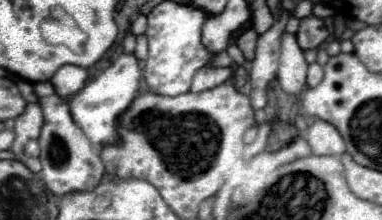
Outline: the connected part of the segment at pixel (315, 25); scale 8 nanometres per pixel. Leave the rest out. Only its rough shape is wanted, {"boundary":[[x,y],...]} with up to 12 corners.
{"boundary":[[307,16],[299,24],[297,42],[303,50],[327,38],[323,20]]}

